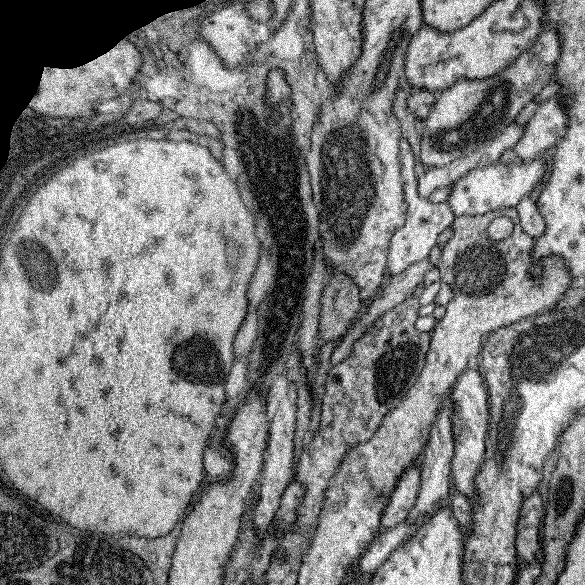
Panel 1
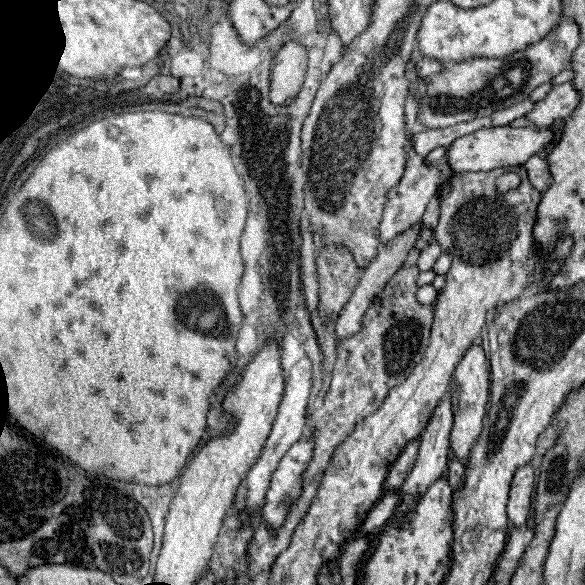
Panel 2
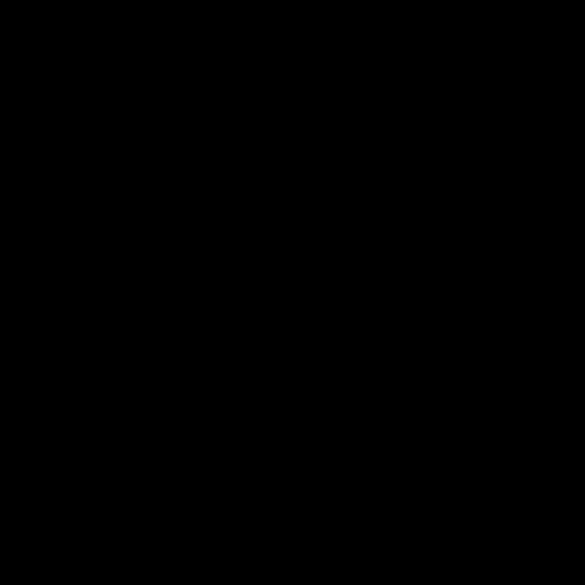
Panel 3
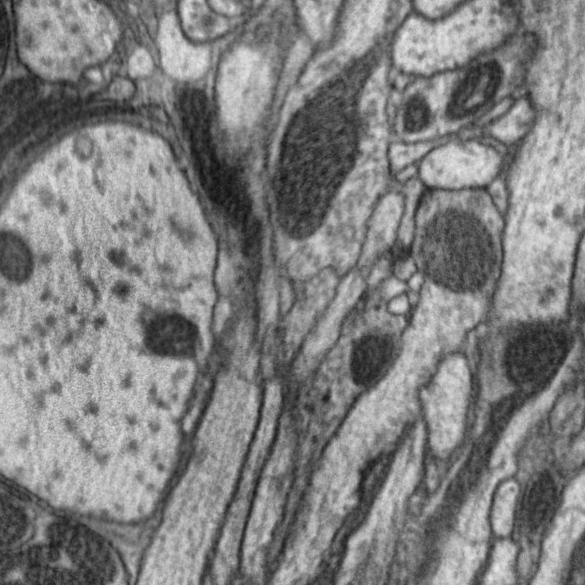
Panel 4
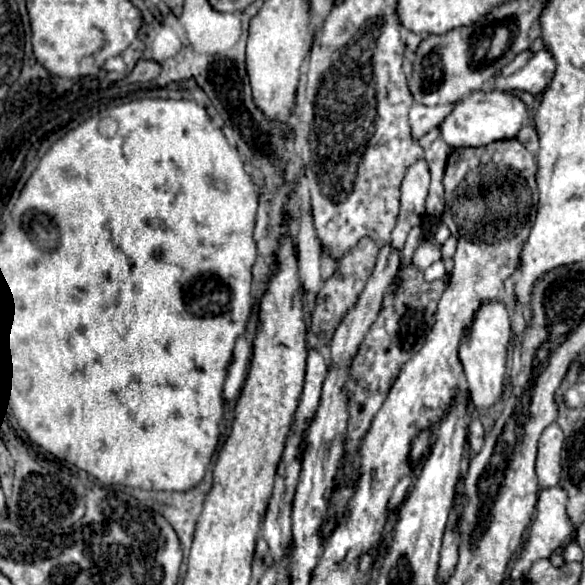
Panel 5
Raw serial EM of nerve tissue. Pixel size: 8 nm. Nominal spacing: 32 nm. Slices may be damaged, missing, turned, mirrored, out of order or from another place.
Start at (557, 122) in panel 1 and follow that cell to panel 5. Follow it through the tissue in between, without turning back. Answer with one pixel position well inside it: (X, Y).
(537, 75)

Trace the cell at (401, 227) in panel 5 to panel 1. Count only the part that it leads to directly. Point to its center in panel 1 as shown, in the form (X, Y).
(412, 244)

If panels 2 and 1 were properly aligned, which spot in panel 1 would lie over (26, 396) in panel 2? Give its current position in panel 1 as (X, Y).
(24, 457)

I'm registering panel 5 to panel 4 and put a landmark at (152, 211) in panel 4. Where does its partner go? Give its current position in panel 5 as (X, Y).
(187, 170)

